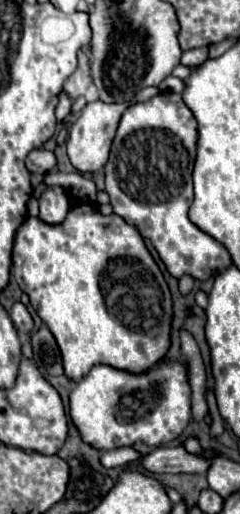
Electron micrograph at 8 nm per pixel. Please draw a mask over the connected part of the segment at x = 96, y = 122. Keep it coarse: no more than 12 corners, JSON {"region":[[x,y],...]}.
{"region":[[89,103],[71,127],[67,155],[79,173],[105,167],[131,103]]}

